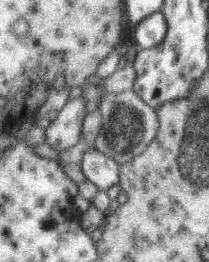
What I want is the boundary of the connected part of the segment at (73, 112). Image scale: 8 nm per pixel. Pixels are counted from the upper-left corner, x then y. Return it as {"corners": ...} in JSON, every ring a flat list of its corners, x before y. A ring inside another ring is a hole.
{"corners":[[84,93,67,101,45,129,45,141,58,152,77,146,82,141,83,119,89,110]]}

